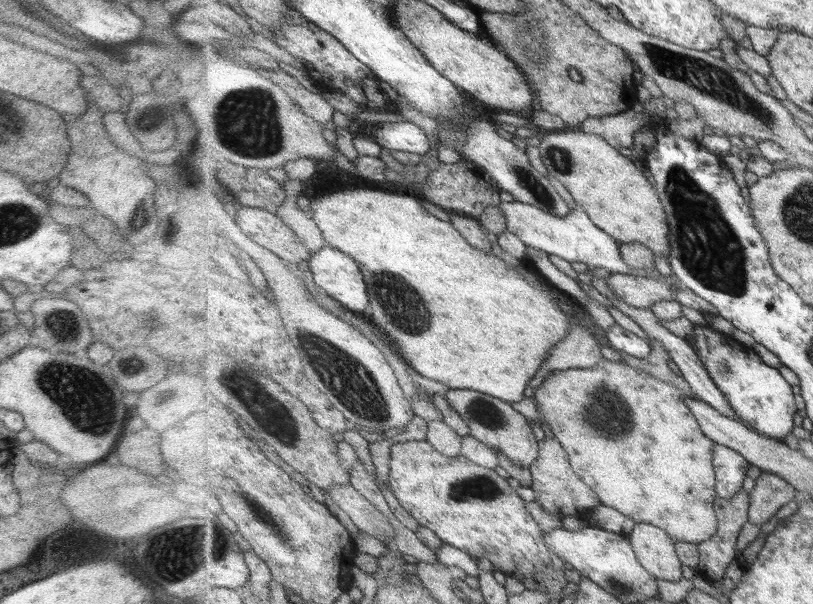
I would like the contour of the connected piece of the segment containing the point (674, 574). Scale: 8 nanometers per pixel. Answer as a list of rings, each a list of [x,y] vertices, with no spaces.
[[[636,523],[627,536],[639,562],[658,579],[676,581],[683,578],[683,563],[676,541],[662,528],[647,523]]]

